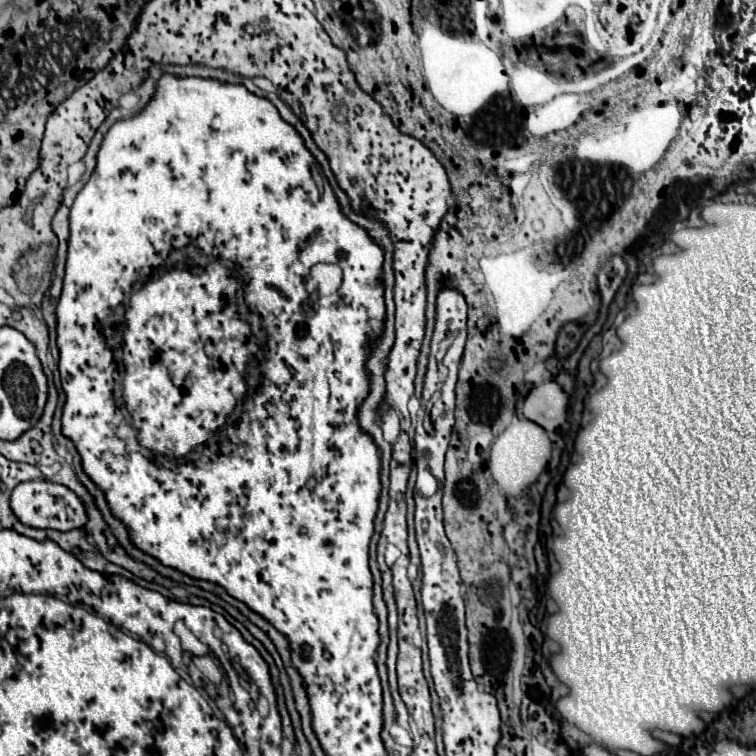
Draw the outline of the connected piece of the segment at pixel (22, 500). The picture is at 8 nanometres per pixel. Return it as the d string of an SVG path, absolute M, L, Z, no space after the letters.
M25 481L13 489L11 509L25 525L39 529L81 529L87 523L87 511L83 501L65 485L49 481Z

